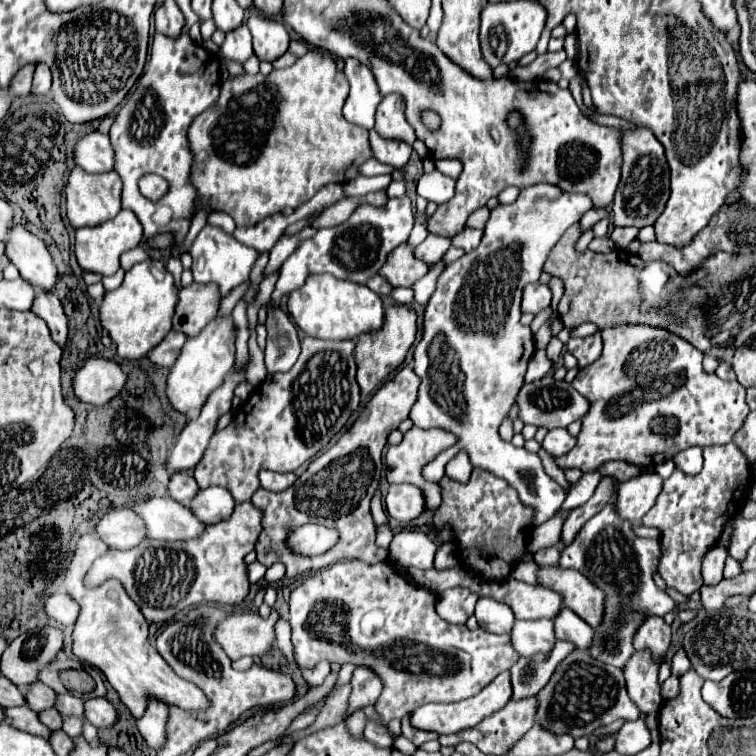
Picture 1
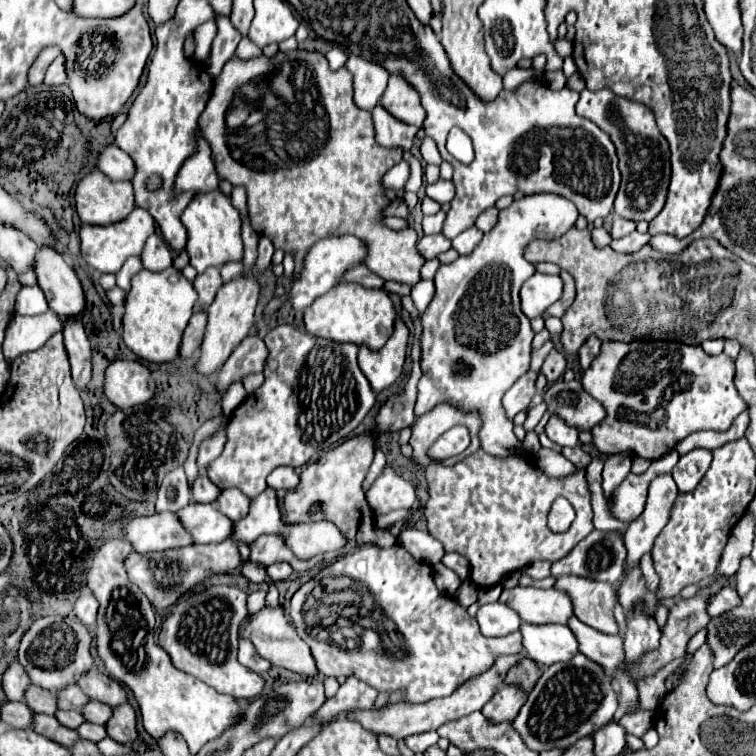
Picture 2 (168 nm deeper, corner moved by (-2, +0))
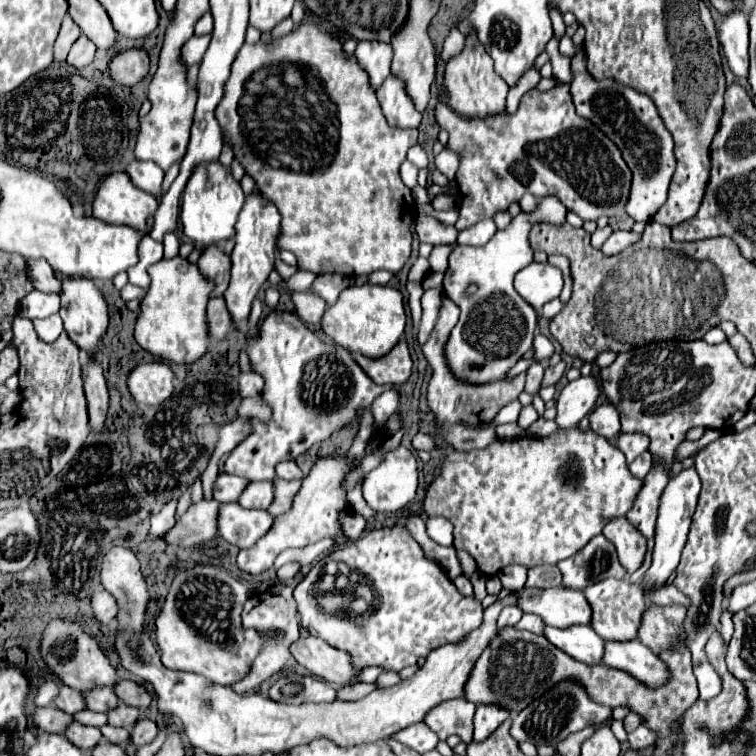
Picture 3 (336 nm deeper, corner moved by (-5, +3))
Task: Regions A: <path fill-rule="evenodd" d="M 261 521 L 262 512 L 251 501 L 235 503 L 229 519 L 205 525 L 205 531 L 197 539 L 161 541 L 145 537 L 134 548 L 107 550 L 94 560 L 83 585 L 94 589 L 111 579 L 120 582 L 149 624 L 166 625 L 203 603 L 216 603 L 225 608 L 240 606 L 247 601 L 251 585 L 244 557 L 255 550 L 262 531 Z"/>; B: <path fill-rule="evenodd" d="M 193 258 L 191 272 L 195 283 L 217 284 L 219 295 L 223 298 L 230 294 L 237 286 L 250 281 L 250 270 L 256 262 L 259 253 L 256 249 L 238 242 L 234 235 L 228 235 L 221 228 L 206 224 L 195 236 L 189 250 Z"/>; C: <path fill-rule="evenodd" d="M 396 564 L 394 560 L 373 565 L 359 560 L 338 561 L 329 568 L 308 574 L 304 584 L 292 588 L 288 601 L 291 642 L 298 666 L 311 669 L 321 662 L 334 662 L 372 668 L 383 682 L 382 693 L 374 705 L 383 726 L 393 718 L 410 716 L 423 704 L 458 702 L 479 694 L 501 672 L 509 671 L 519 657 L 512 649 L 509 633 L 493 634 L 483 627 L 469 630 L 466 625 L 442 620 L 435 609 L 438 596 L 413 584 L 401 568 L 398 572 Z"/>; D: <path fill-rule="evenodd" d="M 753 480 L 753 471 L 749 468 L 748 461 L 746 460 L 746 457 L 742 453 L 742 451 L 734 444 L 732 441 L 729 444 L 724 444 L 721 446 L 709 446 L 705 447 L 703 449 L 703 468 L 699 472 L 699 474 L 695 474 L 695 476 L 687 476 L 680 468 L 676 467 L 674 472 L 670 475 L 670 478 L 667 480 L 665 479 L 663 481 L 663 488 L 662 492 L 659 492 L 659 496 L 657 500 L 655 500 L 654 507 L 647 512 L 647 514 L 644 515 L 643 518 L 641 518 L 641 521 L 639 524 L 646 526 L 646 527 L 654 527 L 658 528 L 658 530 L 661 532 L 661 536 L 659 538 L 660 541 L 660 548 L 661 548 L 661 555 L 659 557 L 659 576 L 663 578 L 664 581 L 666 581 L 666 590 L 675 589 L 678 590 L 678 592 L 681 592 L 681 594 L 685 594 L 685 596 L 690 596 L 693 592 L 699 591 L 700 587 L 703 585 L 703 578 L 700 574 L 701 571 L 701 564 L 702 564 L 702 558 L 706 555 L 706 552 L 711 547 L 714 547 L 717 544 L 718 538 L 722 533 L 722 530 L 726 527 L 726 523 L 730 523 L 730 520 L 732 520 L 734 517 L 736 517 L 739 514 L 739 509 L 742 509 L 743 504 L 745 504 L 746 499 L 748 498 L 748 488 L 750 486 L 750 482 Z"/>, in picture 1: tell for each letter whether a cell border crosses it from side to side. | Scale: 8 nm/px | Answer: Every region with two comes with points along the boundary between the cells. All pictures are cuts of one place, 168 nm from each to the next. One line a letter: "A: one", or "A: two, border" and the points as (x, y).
A: one
B: one
C: one
D: one

